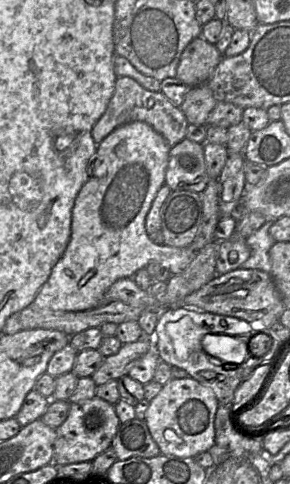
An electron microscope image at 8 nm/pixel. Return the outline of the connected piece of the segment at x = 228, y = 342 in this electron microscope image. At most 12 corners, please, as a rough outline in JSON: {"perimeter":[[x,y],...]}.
{"perimeter":[[207,334],[203,350],[230,367],[250,357],[256,334]]}

